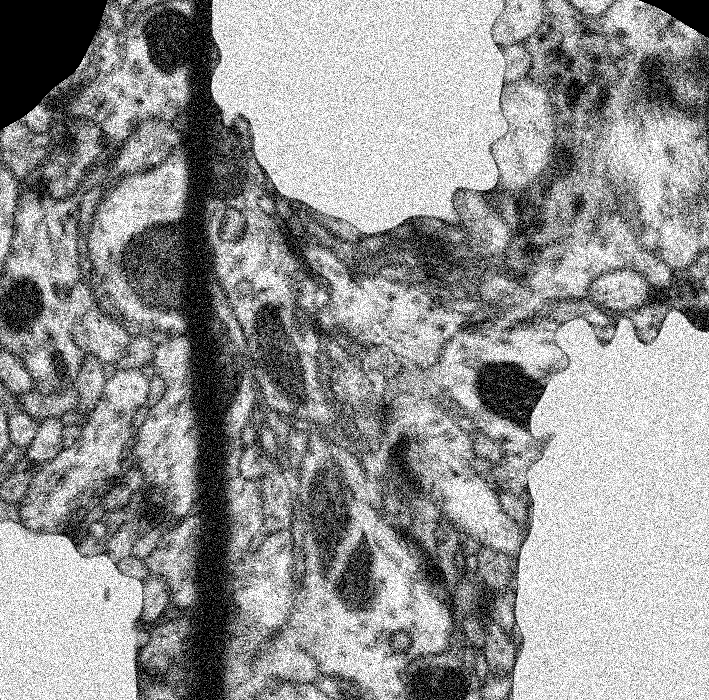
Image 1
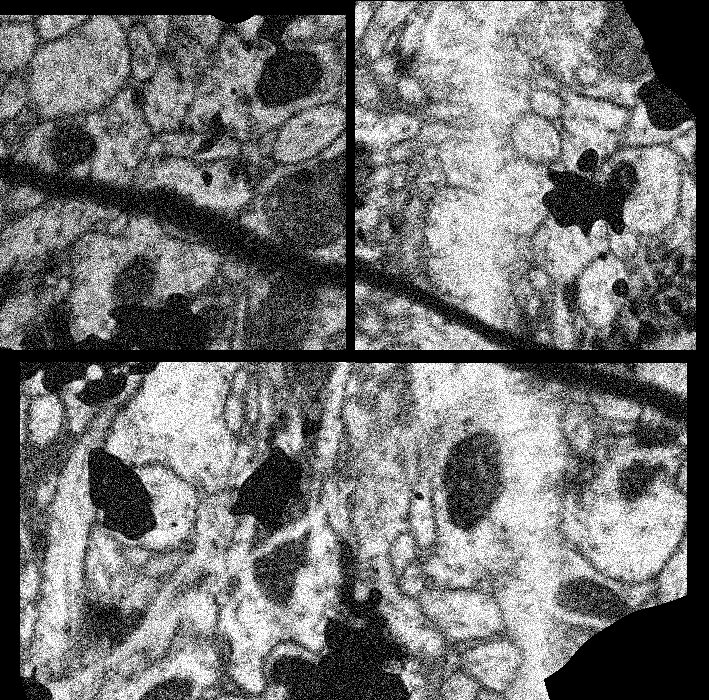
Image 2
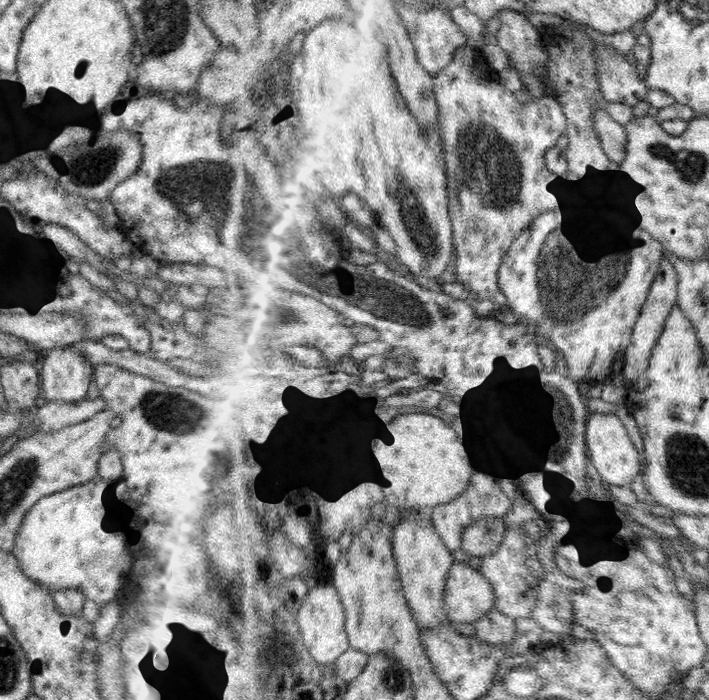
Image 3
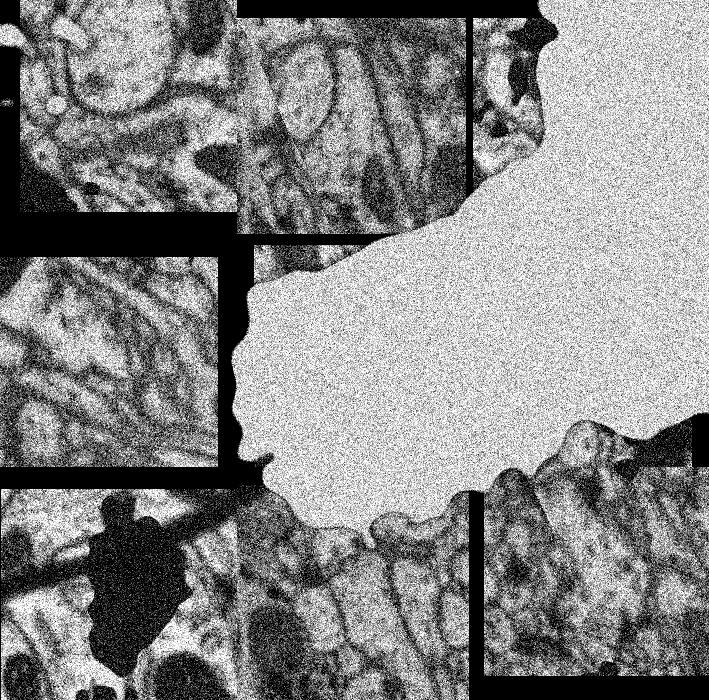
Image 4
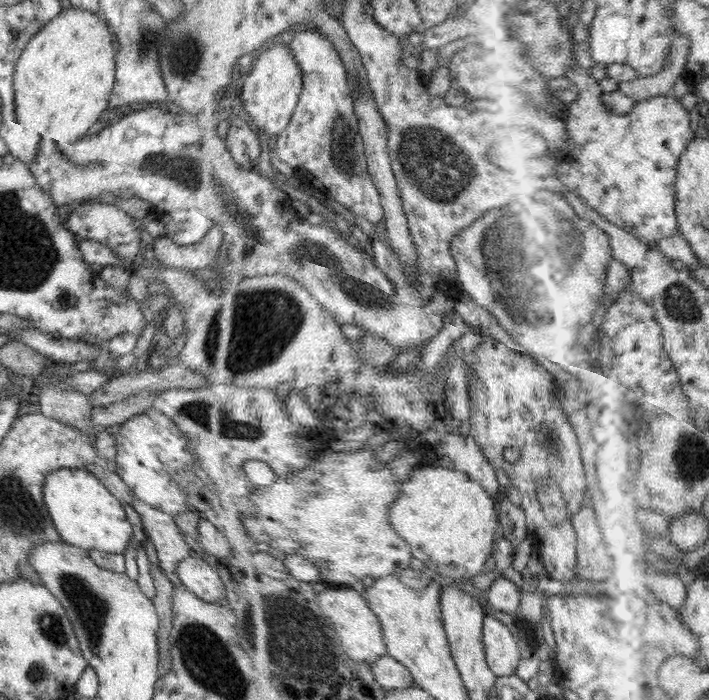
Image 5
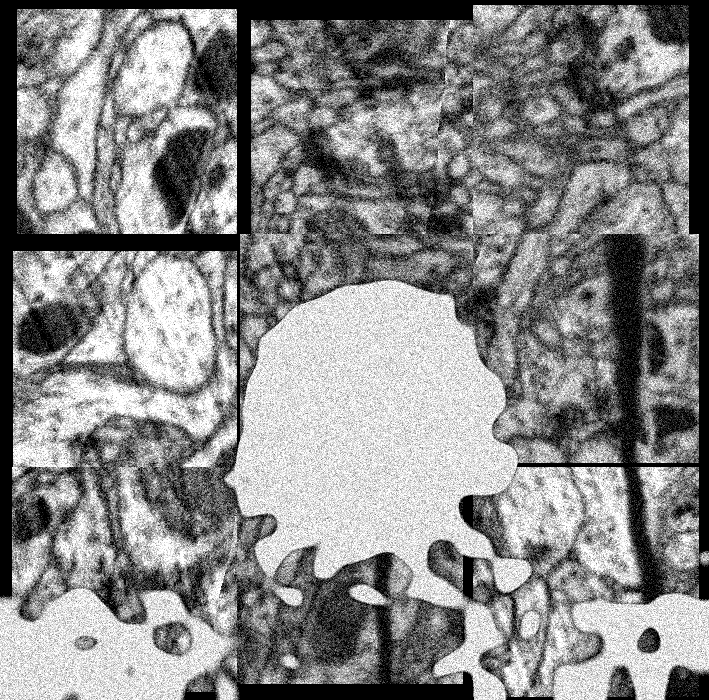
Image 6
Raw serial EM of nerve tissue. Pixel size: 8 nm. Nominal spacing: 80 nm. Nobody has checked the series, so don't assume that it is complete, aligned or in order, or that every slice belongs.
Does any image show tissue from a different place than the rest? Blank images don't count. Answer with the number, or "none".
none

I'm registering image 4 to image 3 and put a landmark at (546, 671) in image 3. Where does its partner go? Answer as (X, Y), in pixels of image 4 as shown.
(534, 666)

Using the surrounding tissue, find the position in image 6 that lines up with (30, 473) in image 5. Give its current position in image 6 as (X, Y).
(201, 24)

